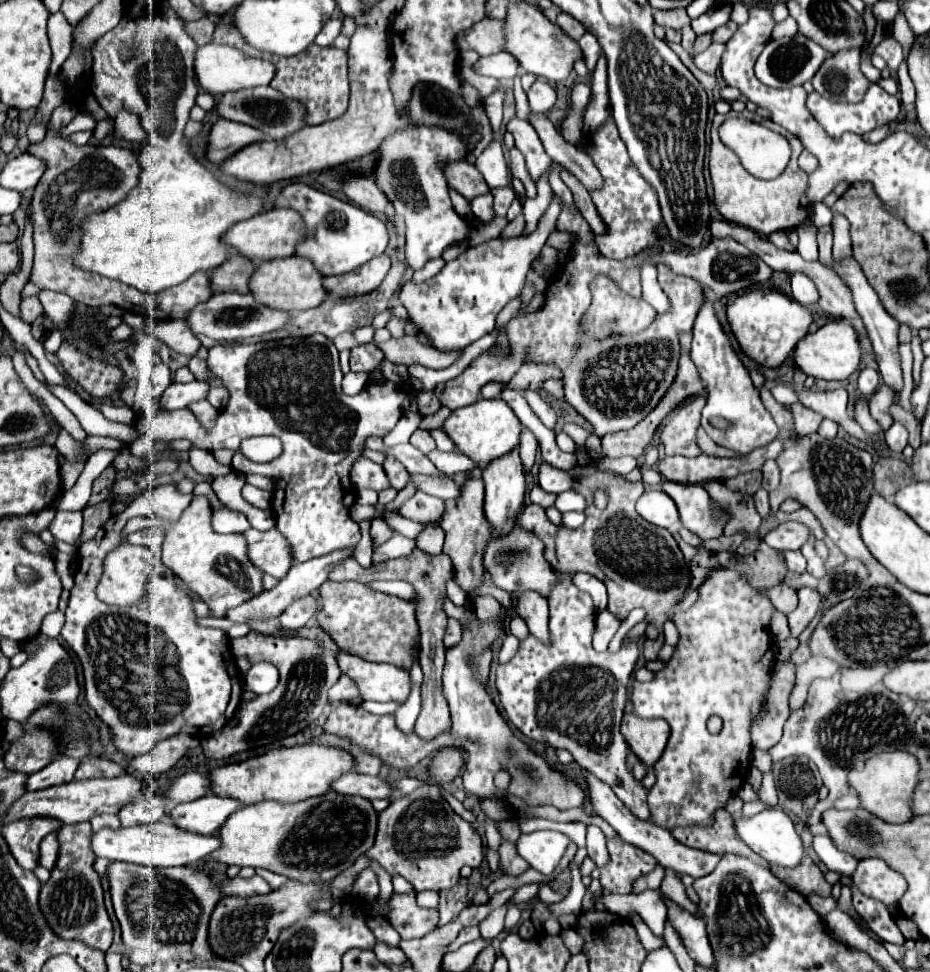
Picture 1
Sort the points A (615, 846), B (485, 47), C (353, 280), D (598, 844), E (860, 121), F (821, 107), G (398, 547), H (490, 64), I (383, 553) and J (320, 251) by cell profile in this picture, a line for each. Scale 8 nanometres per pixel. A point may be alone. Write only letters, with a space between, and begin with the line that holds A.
A
B
C
D
E F
G I
H
J

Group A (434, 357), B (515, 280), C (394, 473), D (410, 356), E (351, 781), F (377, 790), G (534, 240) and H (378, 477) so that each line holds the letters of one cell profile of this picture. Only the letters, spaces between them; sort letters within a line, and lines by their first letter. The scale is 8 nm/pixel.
A D
B G
C
E F
H

